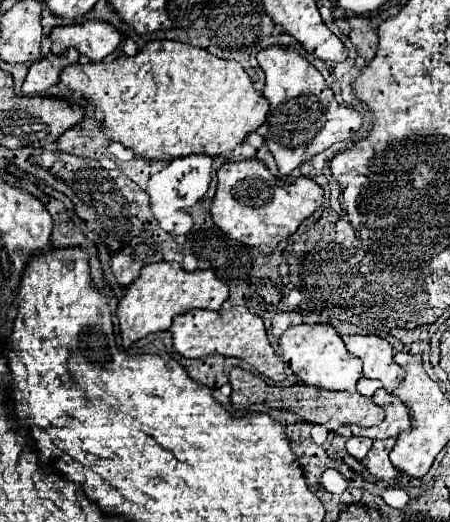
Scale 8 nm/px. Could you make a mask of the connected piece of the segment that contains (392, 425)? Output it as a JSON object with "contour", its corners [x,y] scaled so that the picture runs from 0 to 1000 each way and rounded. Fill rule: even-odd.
{"contour":[[[838,745],[824,764],[833,776],[856,784],[856,803],[838,818],[780,818],[784,833],[807,833],[820,841],[860,841],[860,837],[882,837],[887,830],[913,822],[909,787],[887,764],[878,764],[878,757],[860,753],[856,745]]]}

